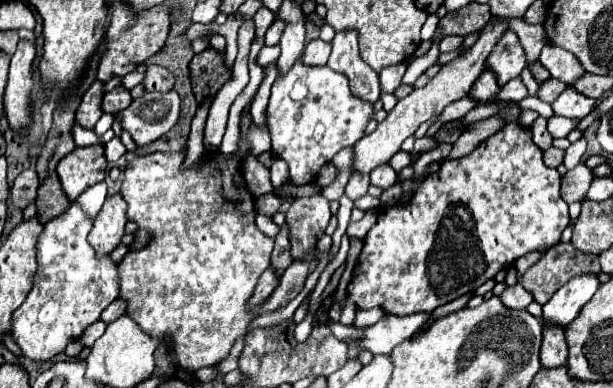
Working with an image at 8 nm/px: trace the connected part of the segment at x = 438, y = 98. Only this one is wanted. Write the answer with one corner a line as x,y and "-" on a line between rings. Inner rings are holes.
503,22
497,24
497,26
485,26
481,30
479,40
469,48
469,52
465,52
463,56
455,58
449,64
443,64
441,72
425,88
417,88
409,96
401,98
397,102
397,106
389,112
389,116
377,126
375,132
371,132
371,134
363,136
359,142
355,142
355,146
353,146
353,174
367,176
377,166
387,164
391,160
391,156
401,150
401,144
405,142
405,138
409,138
423,122
427,122
435,114
441,114
447,104
451,104
451,102
467,96
469,88
473,86
473,82
477,80
477,76
481,74
483,64
485,64
487,56
491,54
495,42
501,38
501,34
505,30
507,30
507,24
503,24

